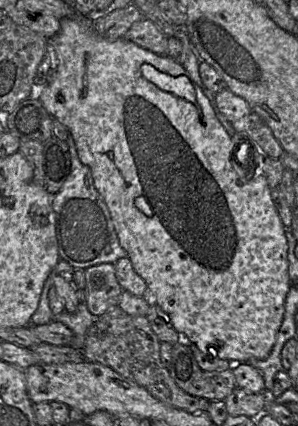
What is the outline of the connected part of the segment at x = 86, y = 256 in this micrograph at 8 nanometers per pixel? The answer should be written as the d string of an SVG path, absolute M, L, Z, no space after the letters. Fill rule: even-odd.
M67 139L71 169L63 186L53 196L56 214L56 238L60 260L75 269L87 269L102 263L115 263L127 256L121 247L109 210L96 190L90 169L82 164L73 139Z

